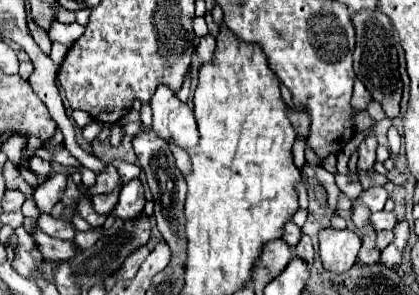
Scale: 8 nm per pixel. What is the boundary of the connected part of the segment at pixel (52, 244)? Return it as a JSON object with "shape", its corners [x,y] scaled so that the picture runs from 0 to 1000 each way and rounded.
{"shape":[[[72,736],[57,742],[57,776],[76,797],[76,810],[86,817],[91,831],[91,851],[105,864],[105,878],[138,878],[138,885],[153,885],[153,878],[167,878],[167,864],[181,864],[181,837],[172,817],[148,817],[148,810],[129,810],[119,797],[110,797],[91,756]]]}

